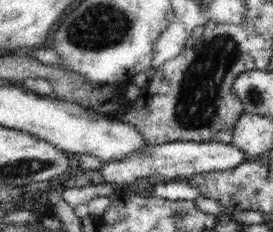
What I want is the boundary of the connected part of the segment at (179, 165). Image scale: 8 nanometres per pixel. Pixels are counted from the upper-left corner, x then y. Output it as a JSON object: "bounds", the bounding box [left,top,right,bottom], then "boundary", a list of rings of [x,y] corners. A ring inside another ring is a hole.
{"bounds":[100,141,248,187],"boundary":[[[177,141],[161,145],[149,145],[149,148],[140,150],[138,155],[129,157],[121,162],[102,163],[100,173],[105,183],[115,183],[121,187],[147,177],[153,182],[168,182],[169,180],[189,179],[193,174],[208,171],[221,171],[238,167],[248,162],[248,154],[238,149],[232,143],[225,144],[217,141]]]}

